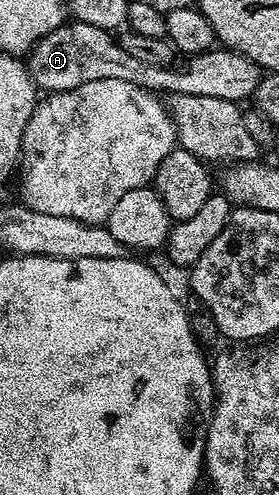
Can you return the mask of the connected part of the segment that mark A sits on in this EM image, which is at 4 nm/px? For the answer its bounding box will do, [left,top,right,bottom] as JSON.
[27,20,263,104]

